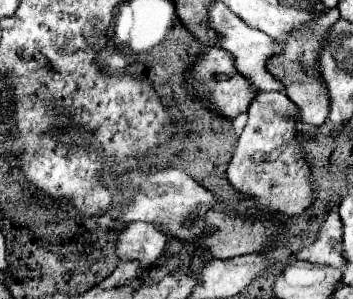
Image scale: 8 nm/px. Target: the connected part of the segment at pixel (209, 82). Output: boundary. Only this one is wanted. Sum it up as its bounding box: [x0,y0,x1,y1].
[192,47,256,119]

